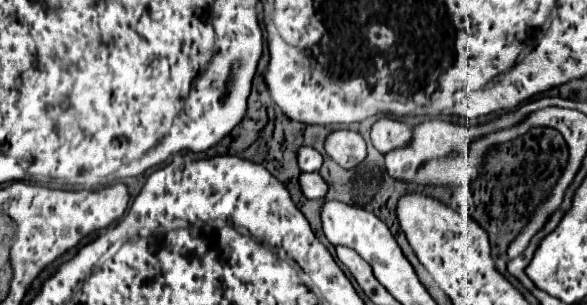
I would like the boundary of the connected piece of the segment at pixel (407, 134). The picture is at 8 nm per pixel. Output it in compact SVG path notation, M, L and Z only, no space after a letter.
M384 116L372 126L372 144L380 154L388 154L398 148L406 148L412 140L412 128L396 118Z

